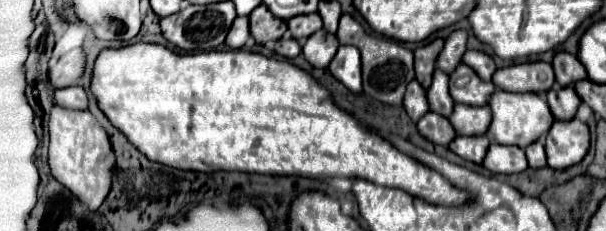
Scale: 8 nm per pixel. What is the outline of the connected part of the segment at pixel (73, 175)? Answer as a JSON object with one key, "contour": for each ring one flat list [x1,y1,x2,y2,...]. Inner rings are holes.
{"contour":[[53,108,49,118,49,152,47,164,51,168,51,176,65,186,79,202,85,202,89,210,97,210,111,188,111,168,115,156,109,144,107,132,97,124,97,120,85,110,63,110]]}

